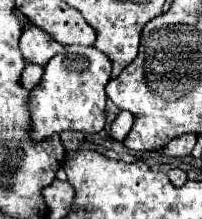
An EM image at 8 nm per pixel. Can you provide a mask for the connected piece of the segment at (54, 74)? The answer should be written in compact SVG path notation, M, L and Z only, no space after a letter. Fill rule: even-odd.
M71 45L63 53L55 55L43 71L41 83L29 93L29 139L33 143L45 141L53 133L81 131L99 133L105 127L105 85L111 79L111 61L95 47Z

